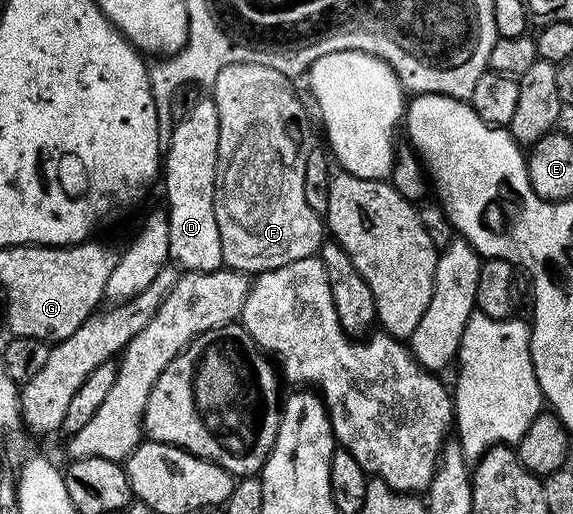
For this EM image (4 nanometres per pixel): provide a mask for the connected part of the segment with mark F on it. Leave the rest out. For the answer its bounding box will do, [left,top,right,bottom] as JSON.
[213,62,325,274]

